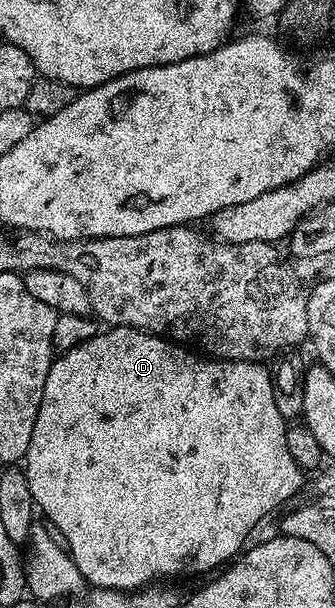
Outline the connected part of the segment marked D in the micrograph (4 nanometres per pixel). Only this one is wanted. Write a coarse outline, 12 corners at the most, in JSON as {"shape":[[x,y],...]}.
{"shape":[[110,326],[24,473],[91,589],[219,569],[304,486],[262,362]]}

